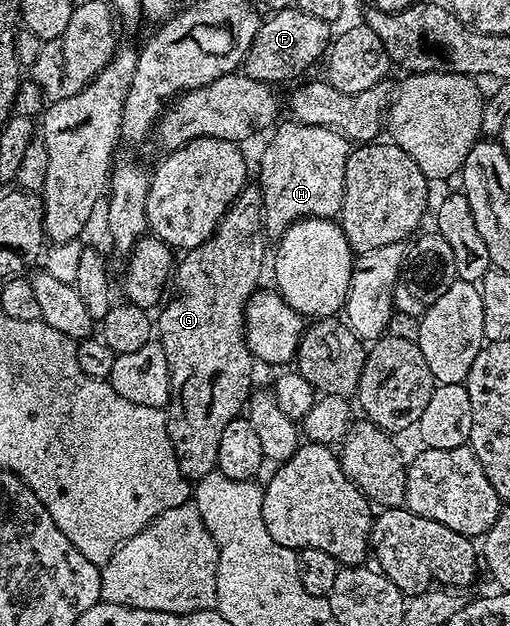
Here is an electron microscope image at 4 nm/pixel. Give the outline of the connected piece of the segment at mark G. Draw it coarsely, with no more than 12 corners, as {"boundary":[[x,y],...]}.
{"boundary":[[248,185],[186,252],[157,315],[167,432],[188,481],[216,470],[251,397],[243,310],[260,286]]}

